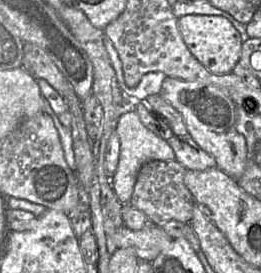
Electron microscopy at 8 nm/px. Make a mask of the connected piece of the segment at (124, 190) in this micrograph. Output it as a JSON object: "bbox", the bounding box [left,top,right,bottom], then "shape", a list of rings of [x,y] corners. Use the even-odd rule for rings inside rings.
{"bbox":[111,110,175,203],"shape":[[[129,110],[118,119],[115,130],[120,139],[120,154],[117,168],[111,177],[112,188],[120,203],[129,203],[138,173],[142,166],[149,161],[172,161],[175,153],[166,140],[147,129],[139,119],[135,110]]]}

